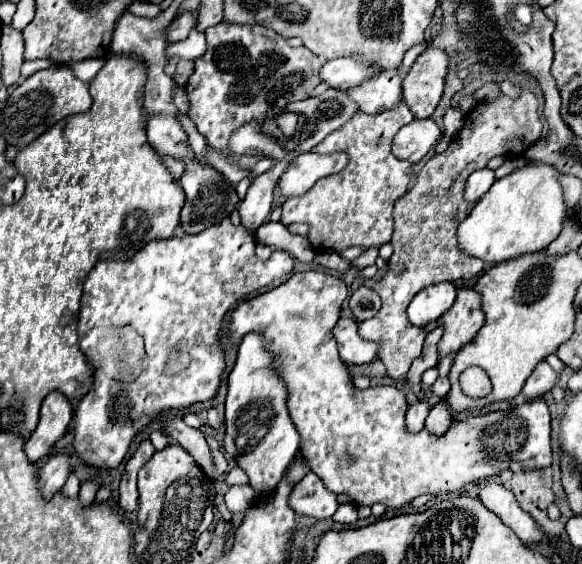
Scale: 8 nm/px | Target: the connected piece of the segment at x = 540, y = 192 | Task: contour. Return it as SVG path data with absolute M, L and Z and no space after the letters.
M528 163L522 169L514 169L514 173L502 179L496 179L490 191L472 207L470 215L458 227L458 243L462 245L462 251L474 257L480 257L484 263L496 265L500 261L518 257L522 253L546 249L558 237L558 233L562 231L562 223L566 219L566 201L564 201L562 185L558 181L560 175L562 173L558 173L554 165Z

